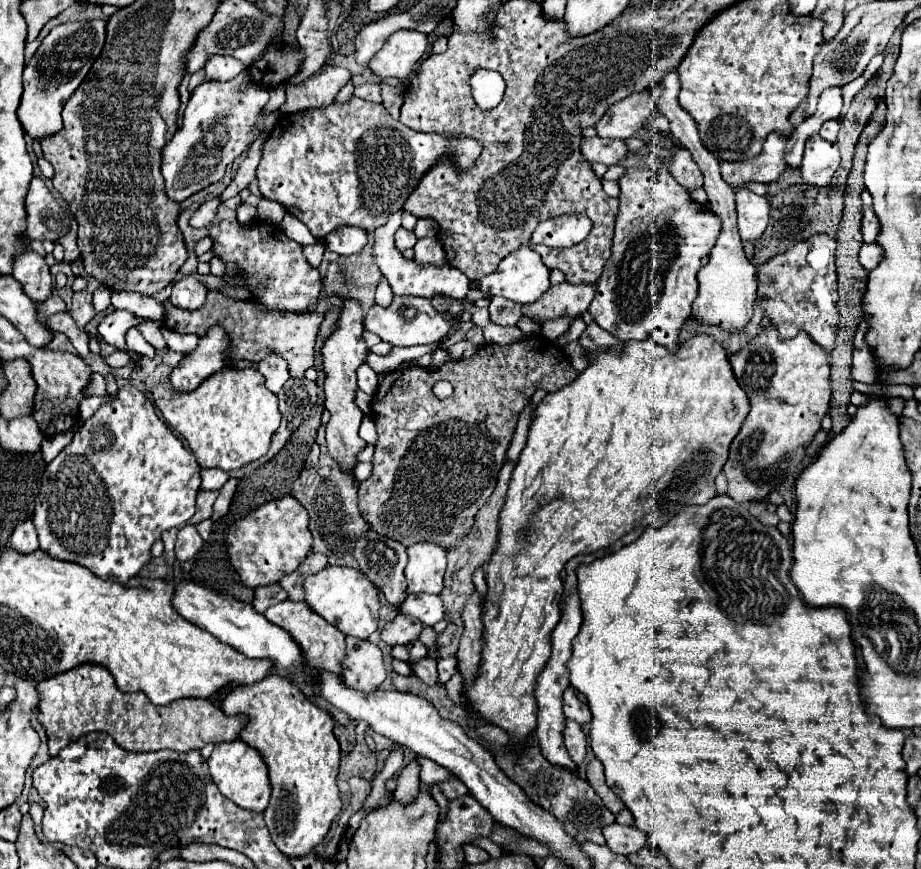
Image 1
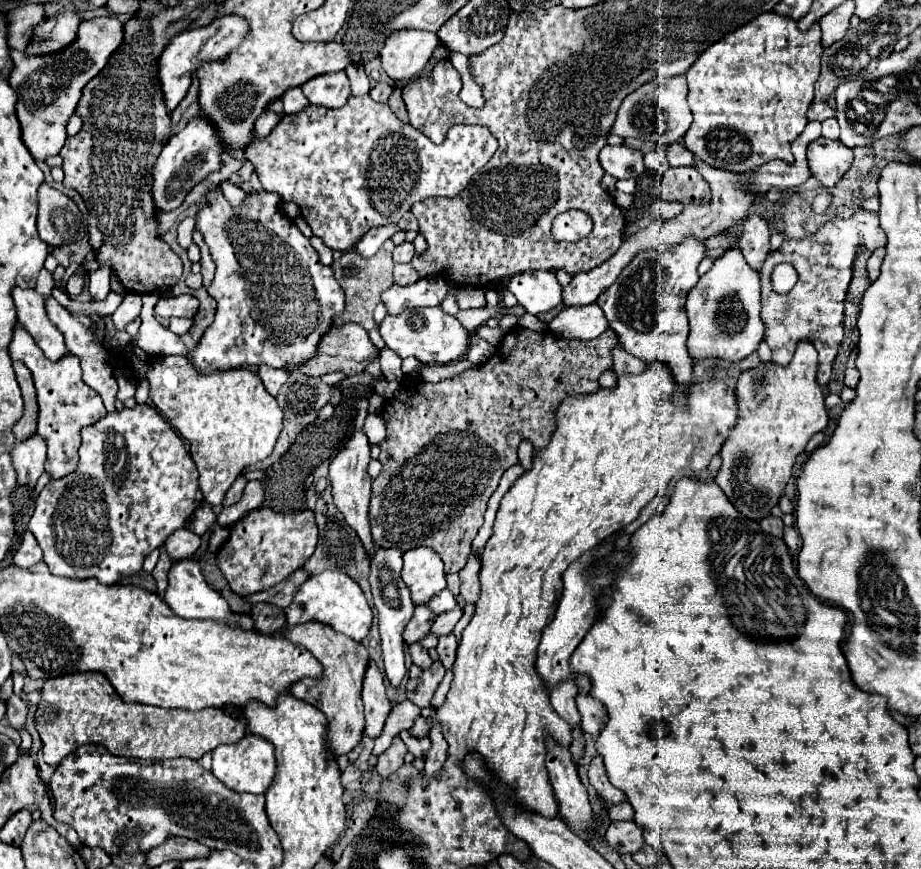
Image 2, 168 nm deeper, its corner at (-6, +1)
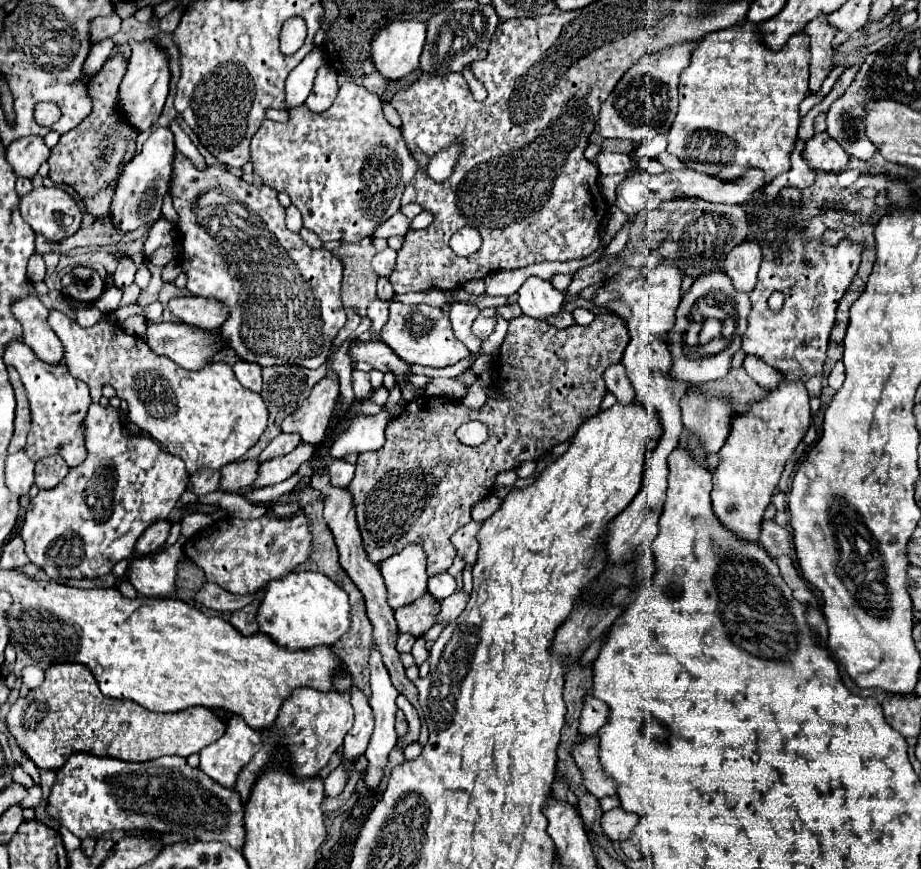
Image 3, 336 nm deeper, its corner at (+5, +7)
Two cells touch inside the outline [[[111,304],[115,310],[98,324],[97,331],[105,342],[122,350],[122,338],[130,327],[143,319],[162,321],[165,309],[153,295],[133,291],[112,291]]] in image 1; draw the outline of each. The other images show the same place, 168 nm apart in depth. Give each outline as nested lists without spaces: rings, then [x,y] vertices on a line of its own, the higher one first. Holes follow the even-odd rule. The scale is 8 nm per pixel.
[[[112,291],[111,304],[115,309],[126,310],[142,320],[162,321],[165,313],[163,303],[159,303],[153,295],[133,291]]]
[[[115,309],[110,312],[98,324],[97,331],[105,342],[112,347],[120,348],[122,350],[122,338],[130,327],[134,327],[142,321],[141,318],[136,317],[126,310]]]

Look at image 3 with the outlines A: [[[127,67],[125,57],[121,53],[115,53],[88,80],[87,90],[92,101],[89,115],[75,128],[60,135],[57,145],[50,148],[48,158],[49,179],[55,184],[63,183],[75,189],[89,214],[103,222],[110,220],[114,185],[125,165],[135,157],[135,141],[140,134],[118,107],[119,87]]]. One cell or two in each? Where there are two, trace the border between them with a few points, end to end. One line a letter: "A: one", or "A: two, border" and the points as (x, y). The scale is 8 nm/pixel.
A: one

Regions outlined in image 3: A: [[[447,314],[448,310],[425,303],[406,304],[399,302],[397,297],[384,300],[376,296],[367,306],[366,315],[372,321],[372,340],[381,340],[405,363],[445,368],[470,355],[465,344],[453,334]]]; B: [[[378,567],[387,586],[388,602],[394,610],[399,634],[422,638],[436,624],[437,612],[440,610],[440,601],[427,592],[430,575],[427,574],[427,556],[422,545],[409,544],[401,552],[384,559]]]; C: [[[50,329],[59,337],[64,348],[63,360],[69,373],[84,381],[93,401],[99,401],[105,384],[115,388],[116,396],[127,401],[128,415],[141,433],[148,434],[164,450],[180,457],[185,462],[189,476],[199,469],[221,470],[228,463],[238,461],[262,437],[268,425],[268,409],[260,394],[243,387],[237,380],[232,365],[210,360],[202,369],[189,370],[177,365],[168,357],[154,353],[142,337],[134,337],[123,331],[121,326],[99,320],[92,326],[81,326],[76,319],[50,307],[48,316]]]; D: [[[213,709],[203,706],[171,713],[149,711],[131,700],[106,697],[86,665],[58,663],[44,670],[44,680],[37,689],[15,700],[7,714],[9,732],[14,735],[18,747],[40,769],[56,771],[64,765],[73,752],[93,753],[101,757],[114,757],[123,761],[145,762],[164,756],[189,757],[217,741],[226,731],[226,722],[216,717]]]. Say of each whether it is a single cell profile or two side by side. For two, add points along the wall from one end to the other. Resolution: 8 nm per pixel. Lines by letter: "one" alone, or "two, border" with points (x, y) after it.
A: two, border (396, 298), (388, 307), (386, 321), (380, 328), (380, 339)
B: two, border (426, 592), (410, 602), (394, 610)
C: one
D: one

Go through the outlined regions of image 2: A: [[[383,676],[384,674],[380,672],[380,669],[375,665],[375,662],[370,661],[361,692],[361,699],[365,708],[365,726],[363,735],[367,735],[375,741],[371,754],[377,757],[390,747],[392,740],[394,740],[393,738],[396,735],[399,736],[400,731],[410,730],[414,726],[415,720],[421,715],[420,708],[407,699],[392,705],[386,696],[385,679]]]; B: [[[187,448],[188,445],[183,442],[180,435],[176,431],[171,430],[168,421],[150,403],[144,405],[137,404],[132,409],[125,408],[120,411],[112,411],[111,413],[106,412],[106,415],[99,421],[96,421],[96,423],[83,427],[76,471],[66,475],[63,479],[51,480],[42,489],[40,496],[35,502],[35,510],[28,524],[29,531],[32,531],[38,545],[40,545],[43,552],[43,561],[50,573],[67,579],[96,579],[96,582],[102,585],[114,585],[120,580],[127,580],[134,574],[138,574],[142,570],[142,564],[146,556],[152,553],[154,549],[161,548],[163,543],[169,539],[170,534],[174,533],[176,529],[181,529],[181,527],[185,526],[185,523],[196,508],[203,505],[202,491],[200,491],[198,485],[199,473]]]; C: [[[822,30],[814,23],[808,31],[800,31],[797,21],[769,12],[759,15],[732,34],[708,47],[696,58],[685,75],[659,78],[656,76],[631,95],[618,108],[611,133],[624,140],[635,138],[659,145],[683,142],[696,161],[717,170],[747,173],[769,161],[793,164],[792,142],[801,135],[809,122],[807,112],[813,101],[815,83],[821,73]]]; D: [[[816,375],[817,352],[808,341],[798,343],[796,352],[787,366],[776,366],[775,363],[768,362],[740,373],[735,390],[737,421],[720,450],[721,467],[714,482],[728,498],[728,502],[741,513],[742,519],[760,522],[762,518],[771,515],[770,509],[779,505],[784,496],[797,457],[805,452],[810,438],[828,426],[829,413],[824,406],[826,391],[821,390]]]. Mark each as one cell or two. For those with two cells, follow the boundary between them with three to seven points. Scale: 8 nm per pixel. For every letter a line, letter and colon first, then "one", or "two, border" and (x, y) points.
A: two, border (393, 705), (387, 714), (381, 732), (374, 740)
B: one
C: two, border (685, 75), (684, 81), (687, 88), (686, 102), (692, 119), (681, 141)
D: one

